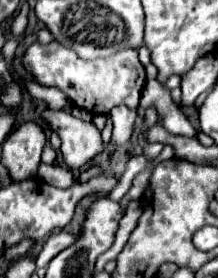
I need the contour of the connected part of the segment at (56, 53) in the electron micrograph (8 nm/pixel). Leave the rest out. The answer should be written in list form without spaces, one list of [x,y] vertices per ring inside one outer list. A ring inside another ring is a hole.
[[[36,41],[26,49],[22,57],[22,65],[26,75],[34,83],[60,89],[74,107],[94,115],[108,115],[110,109],[120,103],[124,103],[130,109],[136,109],[140,101],[140,93],[146,83],[146,73],[142,63],[138,61],[138,53],[134,47],[122,49],[104,59],[82,61],[80,57],[76,57],[76,53],[72,53],[72,49],[60,45],[58,41],[50,41],[48,45]]]

